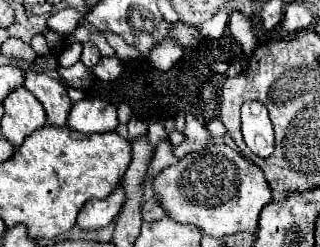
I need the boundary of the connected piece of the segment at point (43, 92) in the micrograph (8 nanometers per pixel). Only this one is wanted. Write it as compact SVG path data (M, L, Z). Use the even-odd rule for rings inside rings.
M31 67L23 69L25 73L25 87L41 101L47 119L51 125L63 127L67 121L67 113L71 109L71 99L67 95L67 87L53 79L51 75L43 73L43 71L35 71Z

